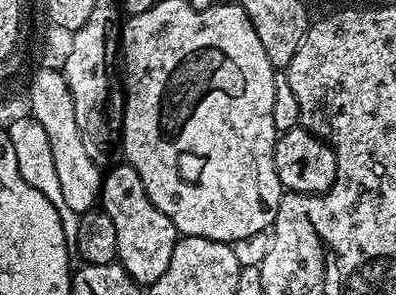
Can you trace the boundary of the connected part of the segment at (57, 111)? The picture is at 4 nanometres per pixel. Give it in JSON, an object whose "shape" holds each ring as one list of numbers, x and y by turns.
{"shape":[[48,67,37,71,30,83,26,101,30,115,45,128,50,138,50,149,53,152,54,172,58,175,58,184,62,186,62,199,70,206,70,211,82,214,87,209,97,208,100,199,100,182,102,169,90,159,86,147,78,135,74,118,73,99,70,98,69,85,61,70]]}

